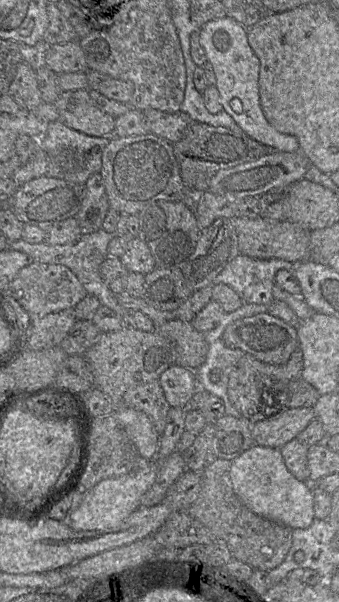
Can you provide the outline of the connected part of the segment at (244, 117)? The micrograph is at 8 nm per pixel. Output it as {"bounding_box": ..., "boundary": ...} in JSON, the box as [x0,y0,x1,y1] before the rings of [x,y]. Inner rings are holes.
{"bounding_box":[199,16,300,152],"boundary":[[[226,16],[203,25],[199,29],[199,38],[207,61],[215,73],[215,86],[224,111],[247,136],[263,145],[281,152],[299,151],[300,146],[296,137],[277,131],[263,114],[259,94],[260,61],[248,43],[247,28]]]}

